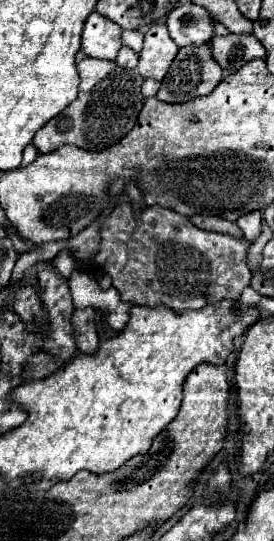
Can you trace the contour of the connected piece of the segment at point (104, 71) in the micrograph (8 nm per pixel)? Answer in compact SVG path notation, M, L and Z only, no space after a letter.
M83 58L77 64L77 70L81 76L79 96L69 104L69 108L47 122L33 138L33 144L41 154L53 152L63 144L73 144L85 150L105 150L131 132L137 122L137 116L143 108L143 76L137 70L127 70L117 62L97 58Z

